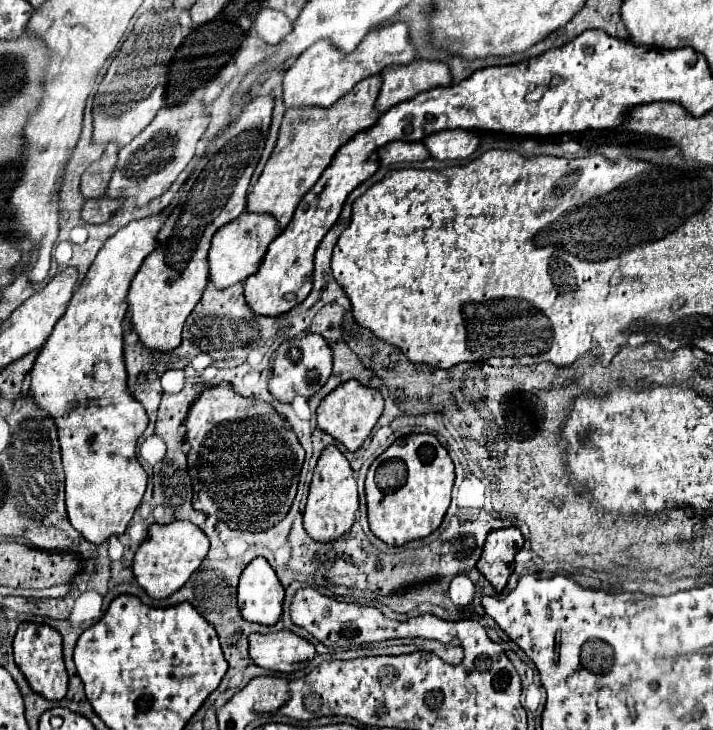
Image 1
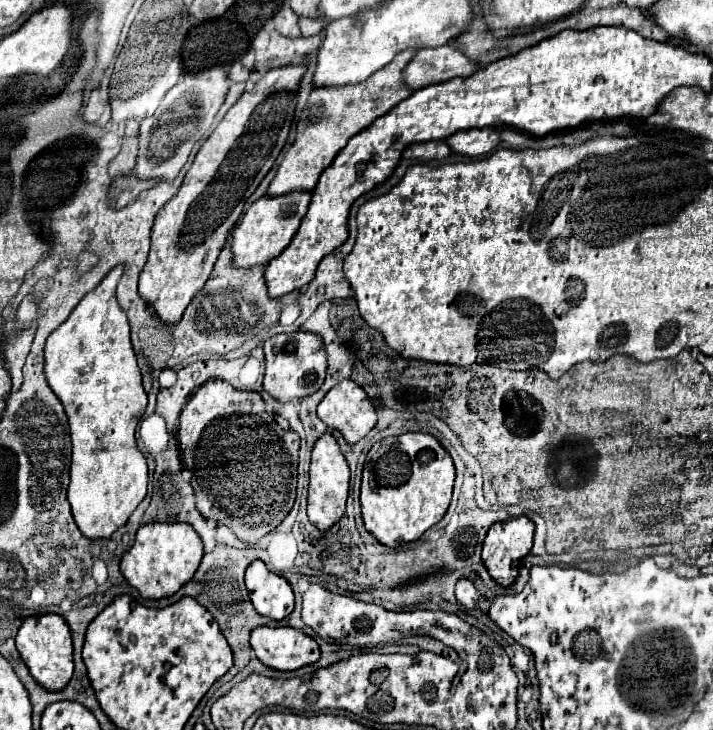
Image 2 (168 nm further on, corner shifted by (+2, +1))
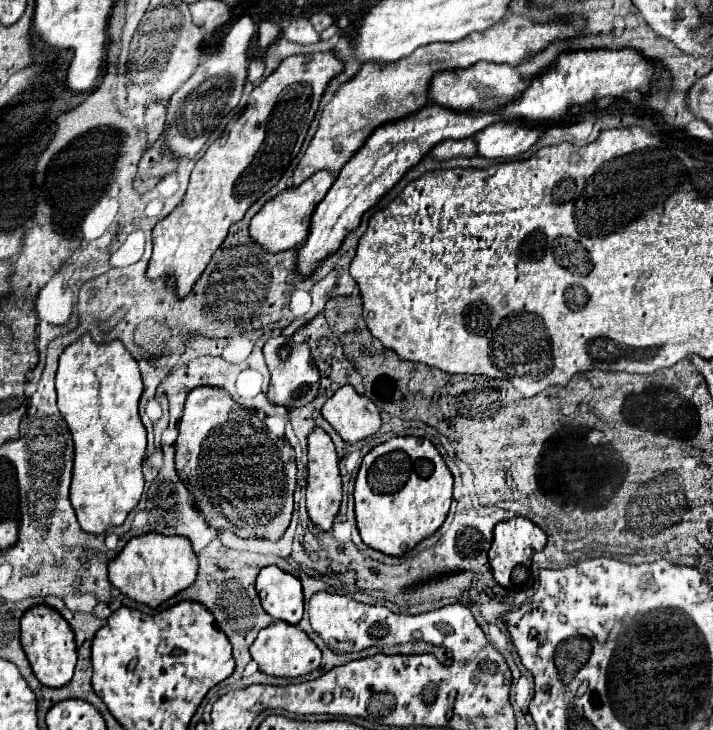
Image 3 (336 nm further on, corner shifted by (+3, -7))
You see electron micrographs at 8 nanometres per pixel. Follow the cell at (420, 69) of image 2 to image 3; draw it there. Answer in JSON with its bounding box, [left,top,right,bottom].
[428,62,524,108]

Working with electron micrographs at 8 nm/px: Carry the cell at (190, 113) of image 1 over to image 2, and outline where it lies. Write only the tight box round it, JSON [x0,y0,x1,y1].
[135,64,231,180]

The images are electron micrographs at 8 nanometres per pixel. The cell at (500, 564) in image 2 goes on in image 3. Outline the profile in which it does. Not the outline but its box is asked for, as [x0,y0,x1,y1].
[488,518,546,590]

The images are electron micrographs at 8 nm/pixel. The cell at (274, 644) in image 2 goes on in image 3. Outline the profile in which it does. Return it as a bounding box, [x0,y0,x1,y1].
[250,622,320,676]

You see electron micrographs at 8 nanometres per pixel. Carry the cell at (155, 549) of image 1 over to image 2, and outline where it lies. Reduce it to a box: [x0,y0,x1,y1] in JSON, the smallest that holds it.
[121,524,203,600]

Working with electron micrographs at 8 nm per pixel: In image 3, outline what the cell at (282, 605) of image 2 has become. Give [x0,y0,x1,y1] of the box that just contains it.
[256,566,304,624]

